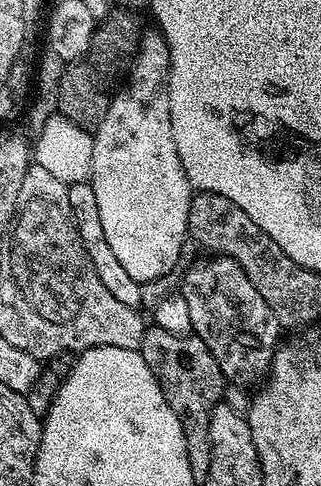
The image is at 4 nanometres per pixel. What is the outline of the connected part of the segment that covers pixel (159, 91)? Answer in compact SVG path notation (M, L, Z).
M160 33L154 35L143 34L138 41L138 54L128 72L124 86L115 94L108 113L98 122L93 132L92 161L90 162L90 179L94 185L96 202L100 205L100 221L104 224L104 237L108 237L108 245L112 245L112 253L116 253L116 261L124 265L128 277L132 277L140 284L151 283L153 279L169 276L169 271L178 263L182 255L182 242L187 242L188 209L192 198L192 188L188 177L184 173L184 165L180 161L180 153L176 153L176 137L172 137L172 117L170 116L170 88L166 82L170 78L170 45Z

